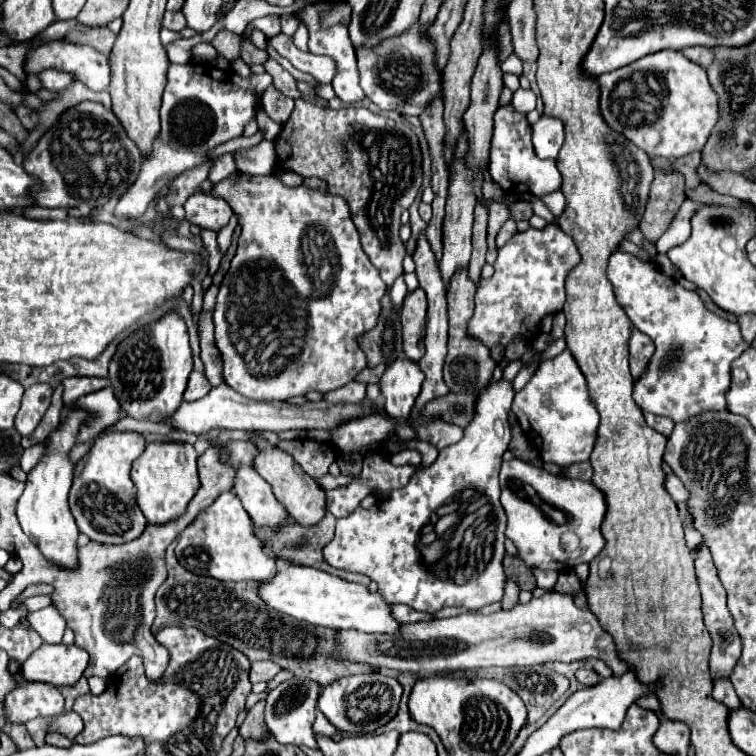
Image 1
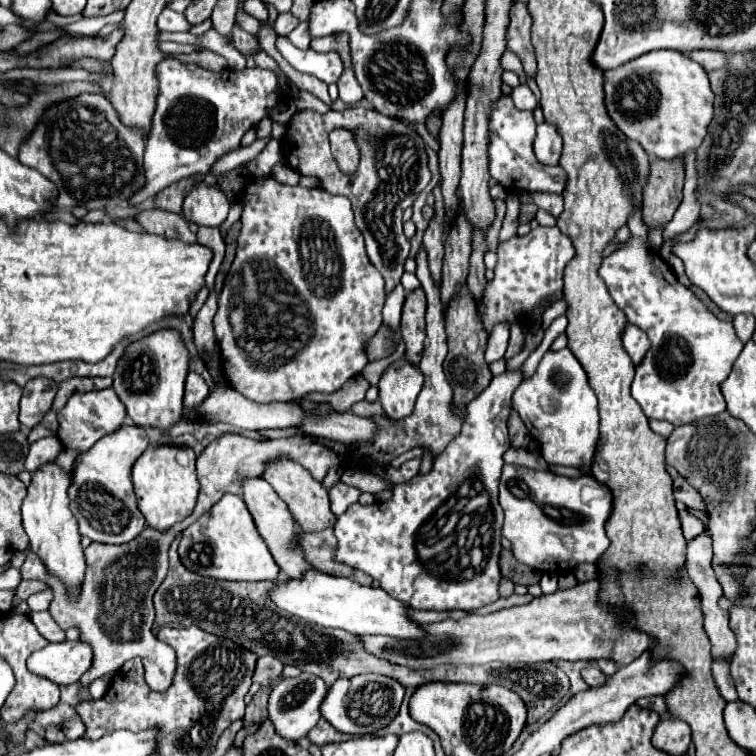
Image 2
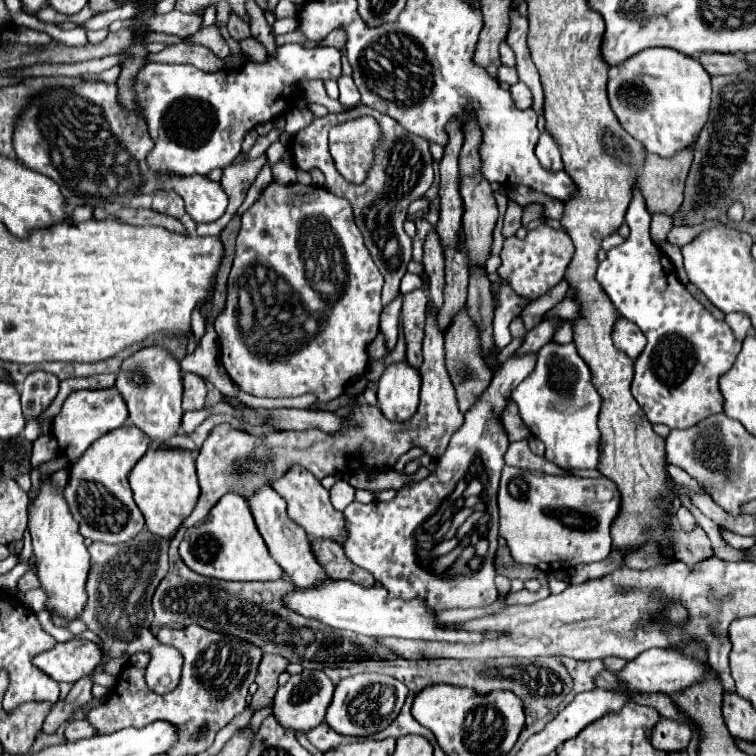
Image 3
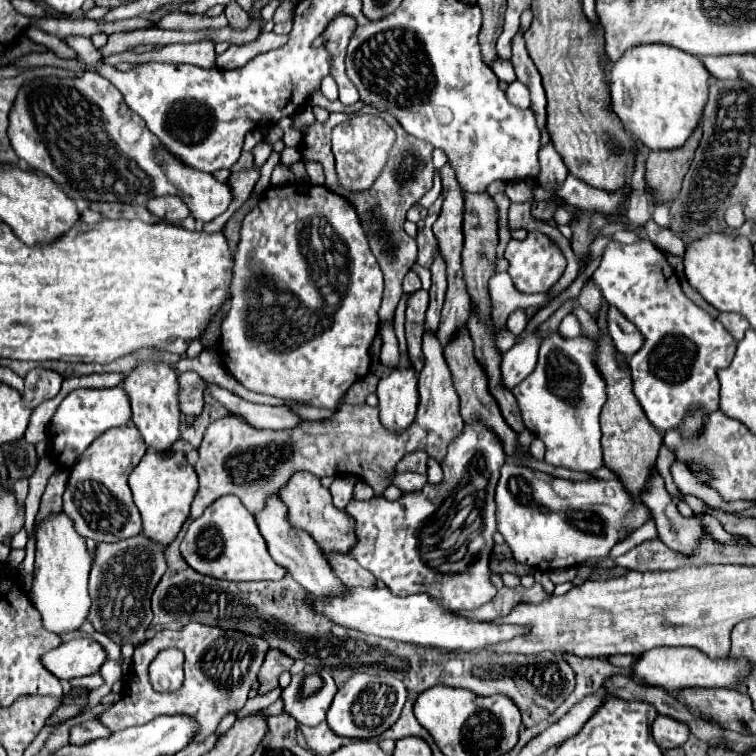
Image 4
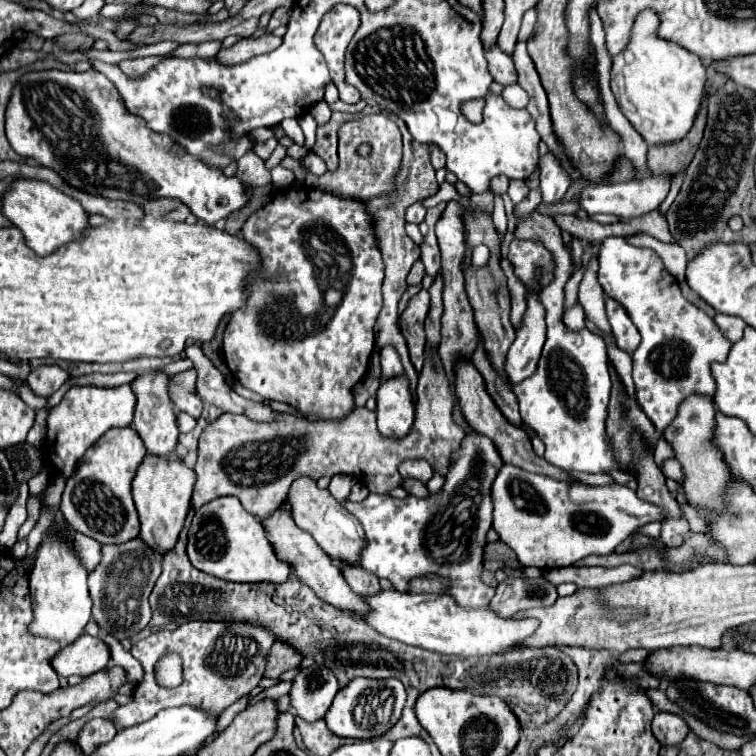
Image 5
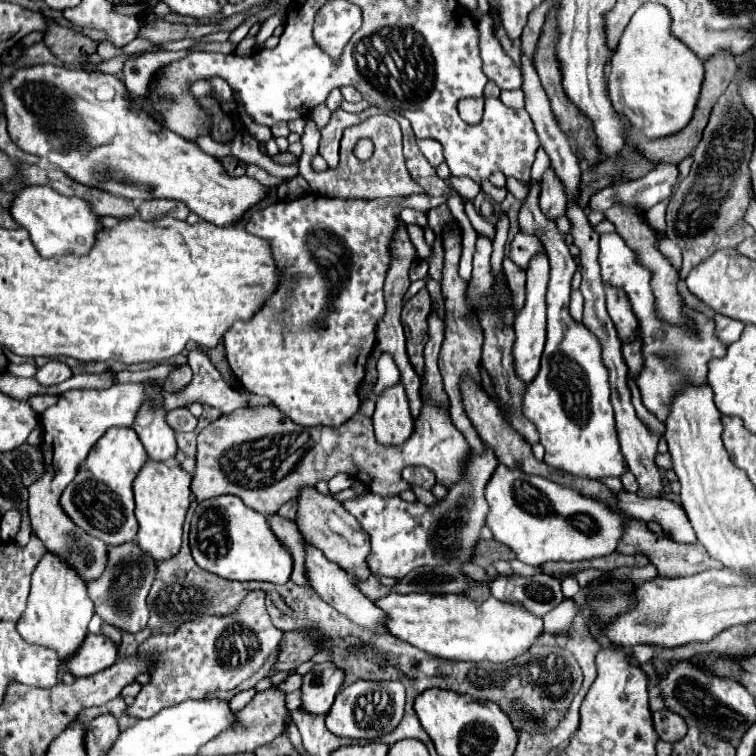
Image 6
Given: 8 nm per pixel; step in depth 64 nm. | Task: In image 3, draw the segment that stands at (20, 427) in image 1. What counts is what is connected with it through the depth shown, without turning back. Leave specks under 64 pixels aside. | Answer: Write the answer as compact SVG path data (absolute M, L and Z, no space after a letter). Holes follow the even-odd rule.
M32 372L22 384L22 410L24 418L38 418L58 394L58 378L48 372Z

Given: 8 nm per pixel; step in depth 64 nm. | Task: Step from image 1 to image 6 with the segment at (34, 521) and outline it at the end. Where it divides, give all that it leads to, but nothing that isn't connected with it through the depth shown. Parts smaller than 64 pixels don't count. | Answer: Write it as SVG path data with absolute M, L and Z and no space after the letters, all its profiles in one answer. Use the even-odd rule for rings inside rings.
M44 554L32 572L32 592L28 596L28 606L24 616L18 622L18 632L26 642L54 648L60 660L72 656L86 636L90 618L94 616L94 604L88 598L86 582L68 566L60 562L56 554Z

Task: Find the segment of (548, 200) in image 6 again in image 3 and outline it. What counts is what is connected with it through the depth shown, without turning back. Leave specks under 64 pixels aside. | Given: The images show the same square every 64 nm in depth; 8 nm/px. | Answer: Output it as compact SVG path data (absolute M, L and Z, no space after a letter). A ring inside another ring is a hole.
M544 130L538 138L538 144L536 144L536 156L540 160L540 164L548 170L562 170L562 160L560 160L560 150L558 150L558 144L556 140Z

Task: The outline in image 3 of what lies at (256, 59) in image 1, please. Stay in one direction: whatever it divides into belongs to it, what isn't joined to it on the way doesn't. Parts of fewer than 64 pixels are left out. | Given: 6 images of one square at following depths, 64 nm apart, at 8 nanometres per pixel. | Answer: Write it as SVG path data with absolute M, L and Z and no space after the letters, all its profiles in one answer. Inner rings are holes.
M232 14L230 22L228 22L228 32L230 32L230 36L232 36L236 42L240 42L240 40L244 40L244 38L250 38L250 26L248 26L244 20L240 20L236 14Z

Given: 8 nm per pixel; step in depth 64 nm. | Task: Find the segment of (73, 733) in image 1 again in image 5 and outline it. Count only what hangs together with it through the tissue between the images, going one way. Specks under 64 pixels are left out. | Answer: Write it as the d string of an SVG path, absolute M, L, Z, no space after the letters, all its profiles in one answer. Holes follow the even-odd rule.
M94 718L90 722L84 724L84 728L80 730L80 734L76 736L76 746L84 752L84 754L92 754L92 750L102 744L112 740L116 734L116 728L112 722L102 720L102 718Z

